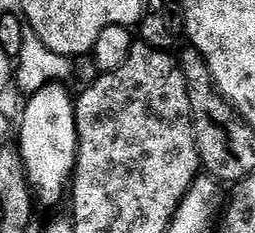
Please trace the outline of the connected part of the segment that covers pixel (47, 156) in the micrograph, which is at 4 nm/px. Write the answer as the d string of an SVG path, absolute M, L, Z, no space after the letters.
M53 82L30 93L19 114L21 120L21 142L25 170L29 174L29 185L36 201L53 206L61 197L66 197L73 170L77 167L77 121L75 120L74 95L69 95L68 85Z

